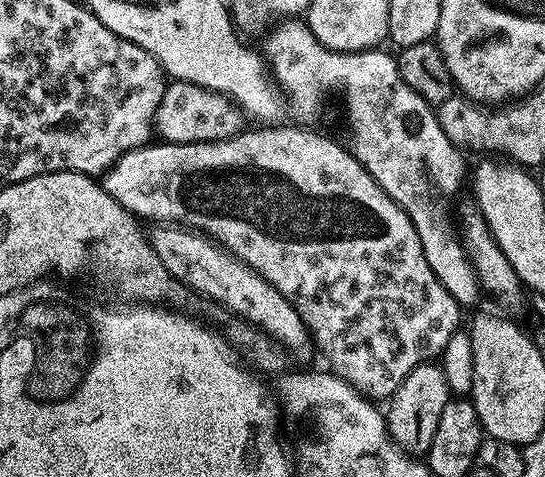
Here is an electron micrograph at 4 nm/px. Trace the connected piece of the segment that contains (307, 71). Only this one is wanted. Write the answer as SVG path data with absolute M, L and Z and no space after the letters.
M293 16L278 21L272 29L273 28L274 30L265 38L263 58L267 63L268 69L271 71L272 81L276 83L279 90L279 85L281 85L282 92L289 97L290 108L301 118L313 118L324 108L325 101L327 101L332 94L338 94L338 96L345 101L345 118L349 121L349 142L347 141L349 153L355 156L355 160L359 160L359 164L363 164L363 168L367 168L367 172L371 172L371 176L383 188L383 192L387 192L387 196L391 196L391 200L395 200L395 204L399 204L409 214L411 224L415 224L415 232L419 232L419 244L423 244L423 256L427 256L427 264L431 264L431 272L435 272L439 284L443 284L443 288L447 288L447 292L451 292L451 296L455 296L455 300L463 308L469 308L469 306L475 305L477 297L482 297L483 291L473 272L473 265L467 255L465 255L465 248L461 244L458 231L455 229L455 202L453 206L453 197L456 196L457 189L460 188L461 181L465 178L466 155L462 153L462 151L455 149L451 144L451 140L447 140L447 136L443 136L443 128L439 128L439 120L437 119L434 107L430 106L428 102L425 102L423 96L419 96L419 92L415 92L405 83L403 76L399 76L396 57L394 57L392 53L390 55L384 54L384 49L374 48L372 50L362 50L360 54L344 54L338 50L329 50L323 44L319 44L319 40L315 40L308 21L298 20Z

